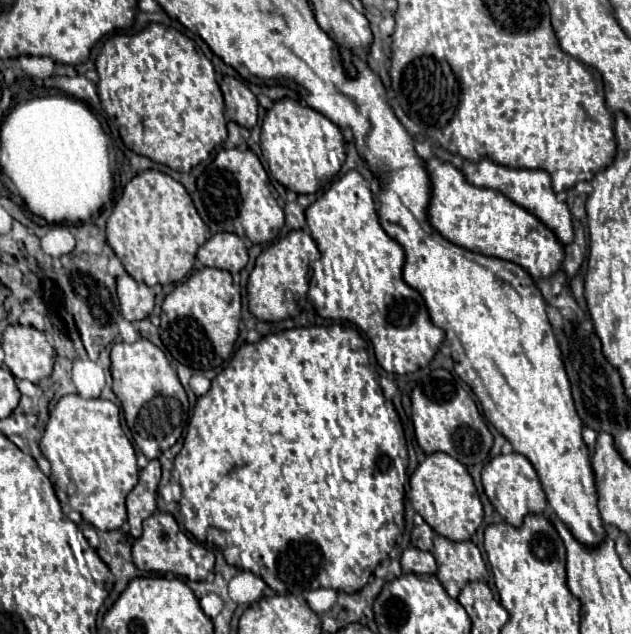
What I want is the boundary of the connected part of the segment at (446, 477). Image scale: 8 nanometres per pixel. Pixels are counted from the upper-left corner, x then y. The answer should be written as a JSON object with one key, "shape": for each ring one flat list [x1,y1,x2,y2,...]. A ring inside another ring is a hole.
{"shape":[[444,452,428,454,426,460,418,464,414,474,410,476,410,502,434,532,454,542,470,540,470,536,482,524,484,516,482,502,472,482,472,476,456,458]]}

